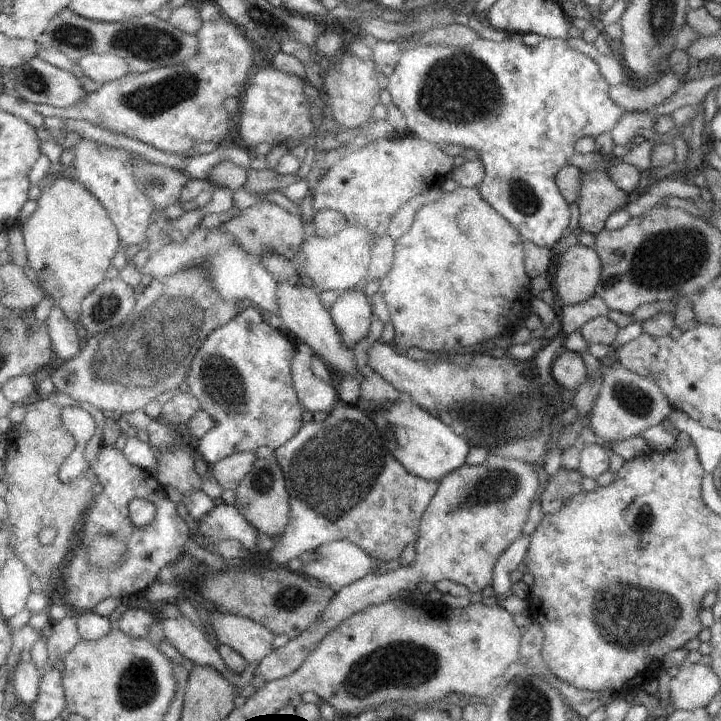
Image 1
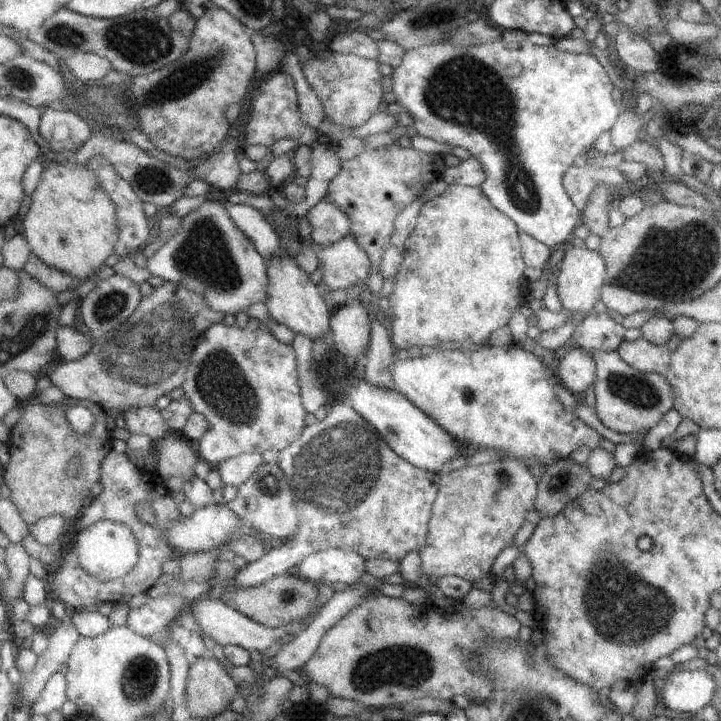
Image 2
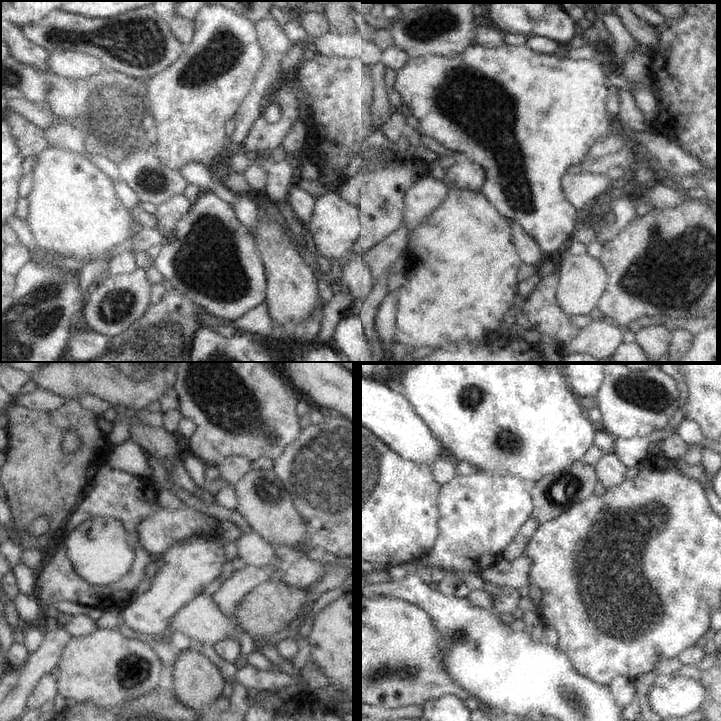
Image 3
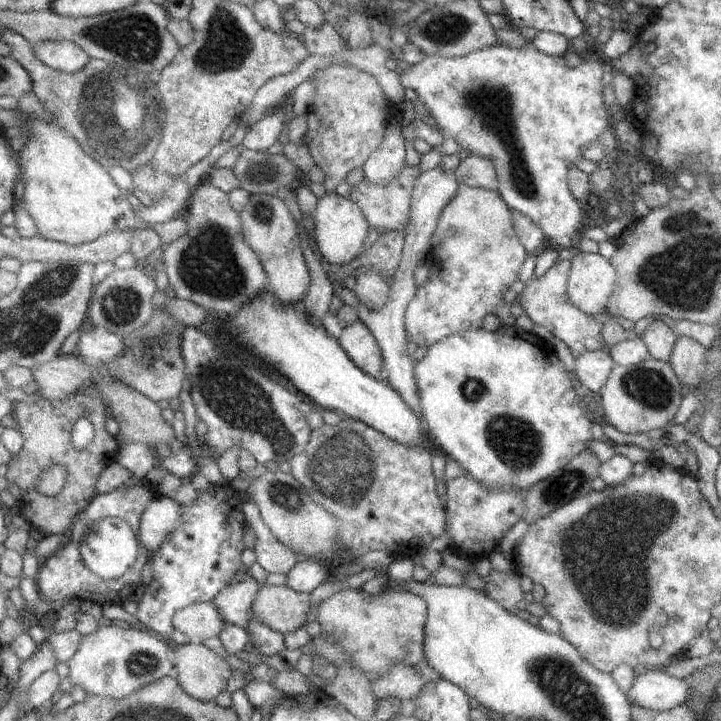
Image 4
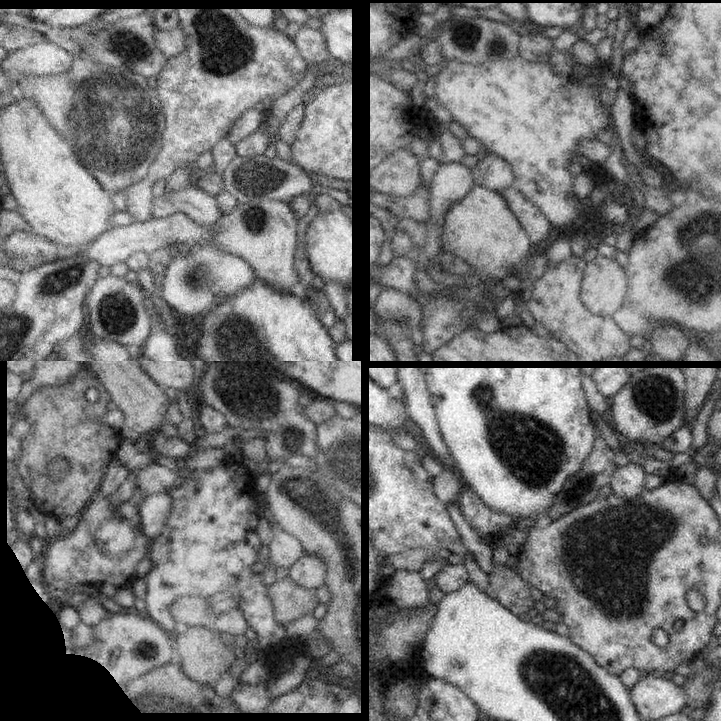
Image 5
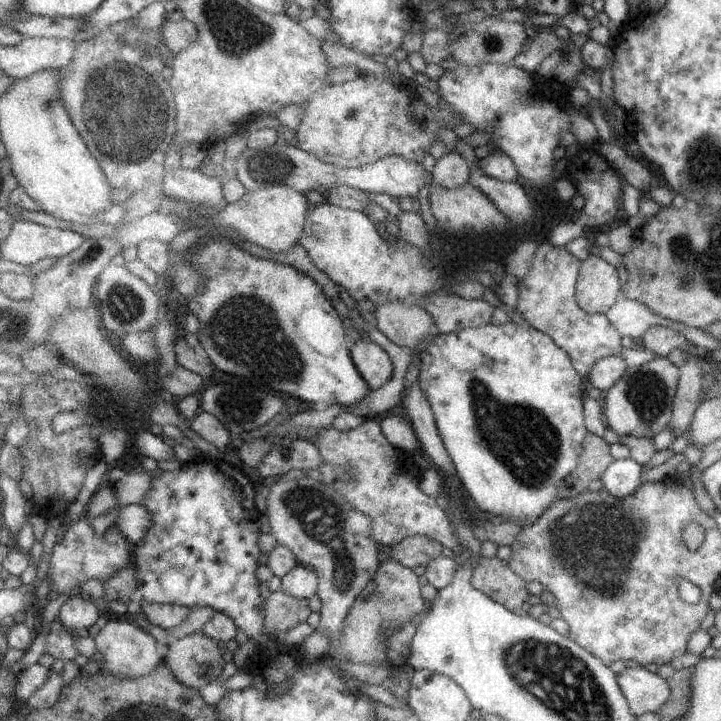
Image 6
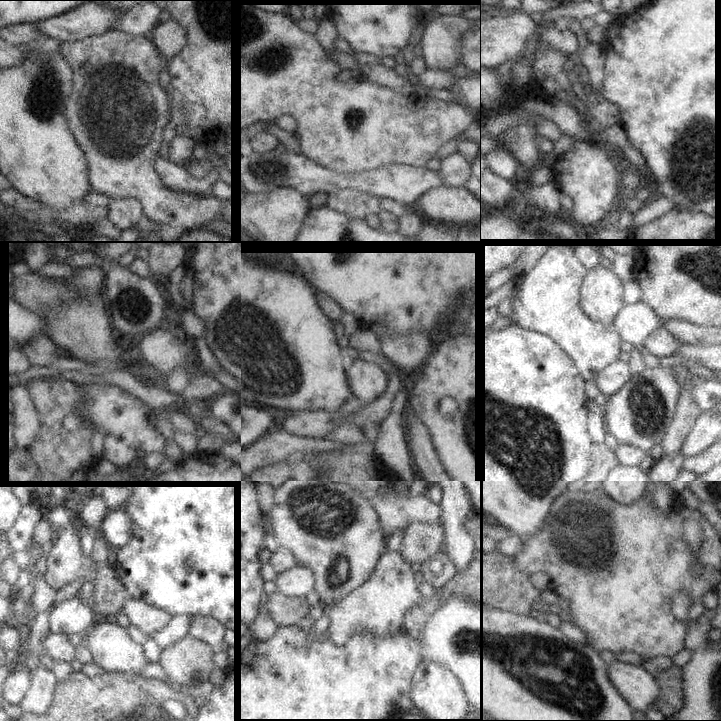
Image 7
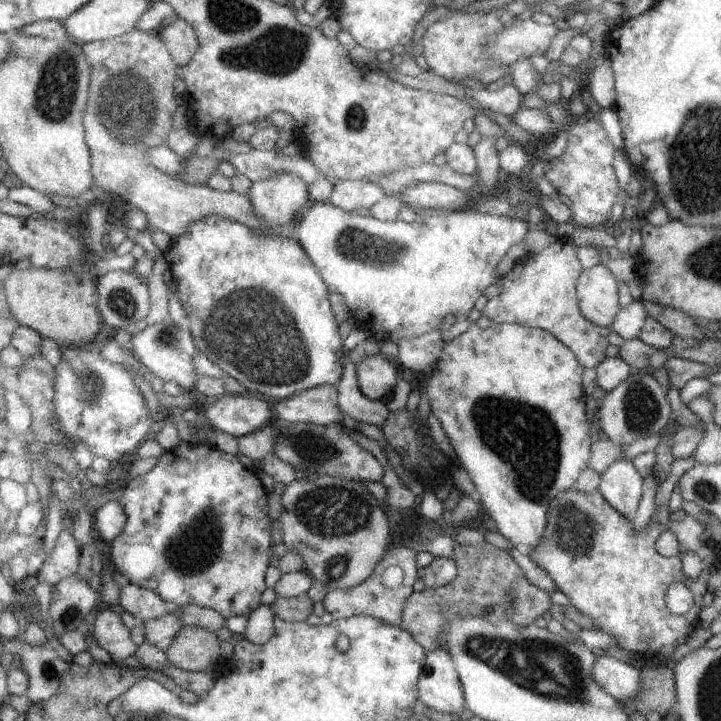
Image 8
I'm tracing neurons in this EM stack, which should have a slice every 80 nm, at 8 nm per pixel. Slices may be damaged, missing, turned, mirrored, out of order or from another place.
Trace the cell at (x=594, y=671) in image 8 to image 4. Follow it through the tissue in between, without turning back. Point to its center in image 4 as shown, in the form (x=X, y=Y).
(x=654, y=690)

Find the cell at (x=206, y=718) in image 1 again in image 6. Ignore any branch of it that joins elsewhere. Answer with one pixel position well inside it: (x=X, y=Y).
(x=197, y=661)

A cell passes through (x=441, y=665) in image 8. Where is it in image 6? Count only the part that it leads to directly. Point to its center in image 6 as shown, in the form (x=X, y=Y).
(x=443, y=707)

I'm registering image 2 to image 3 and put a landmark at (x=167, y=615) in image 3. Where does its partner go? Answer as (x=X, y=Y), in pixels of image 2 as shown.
(x=176, y=613)

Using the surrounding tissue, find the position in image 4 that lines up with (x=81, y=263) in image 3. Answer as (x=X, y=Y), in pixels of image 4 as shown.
(x=80, y=261)

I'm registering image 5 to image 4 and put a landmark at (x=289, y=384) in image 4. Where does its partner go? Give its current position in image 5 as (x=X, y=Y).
(x=296, y=375)

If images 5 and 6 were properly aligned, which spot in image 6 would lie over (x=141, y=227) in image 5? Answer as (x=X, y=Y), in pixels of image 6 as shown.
(x=150, y=218)

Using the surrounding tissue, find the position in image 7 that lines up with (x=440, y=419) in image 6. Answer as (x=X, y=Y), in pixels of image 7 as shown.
(x=433, y=431)

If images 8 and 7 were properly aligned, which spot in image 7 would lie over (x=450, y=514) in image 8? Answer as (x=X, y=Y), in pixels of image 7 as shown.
(x=449, y=512)

